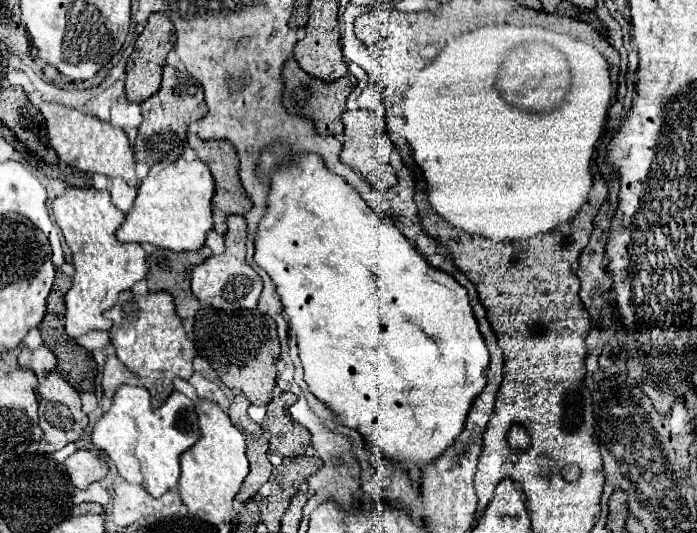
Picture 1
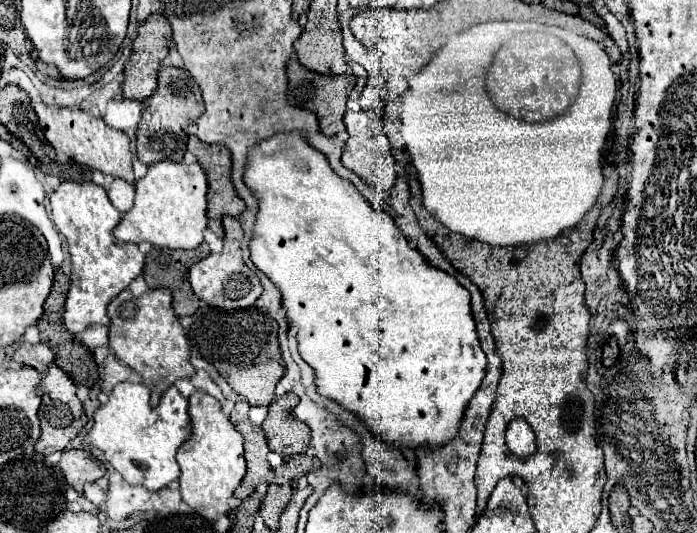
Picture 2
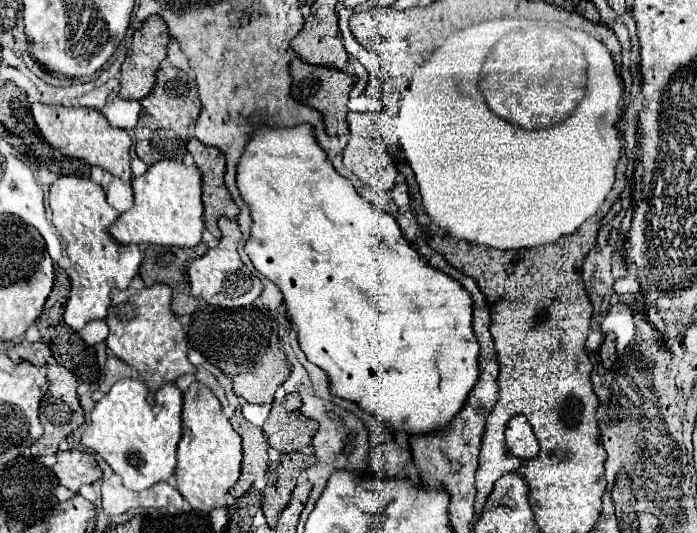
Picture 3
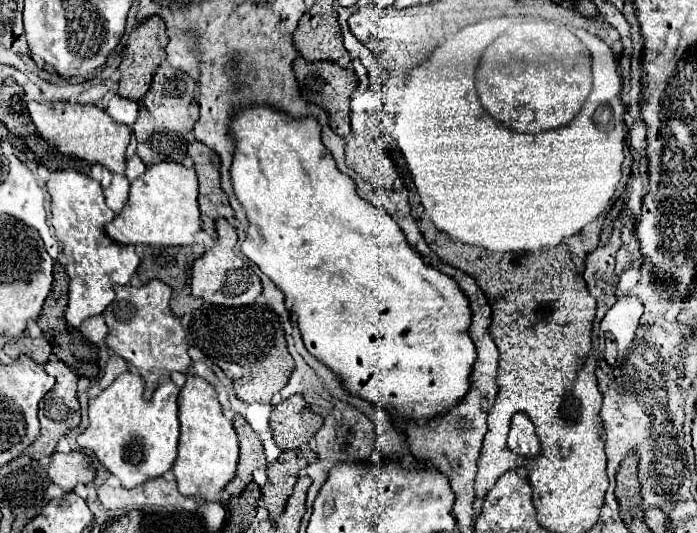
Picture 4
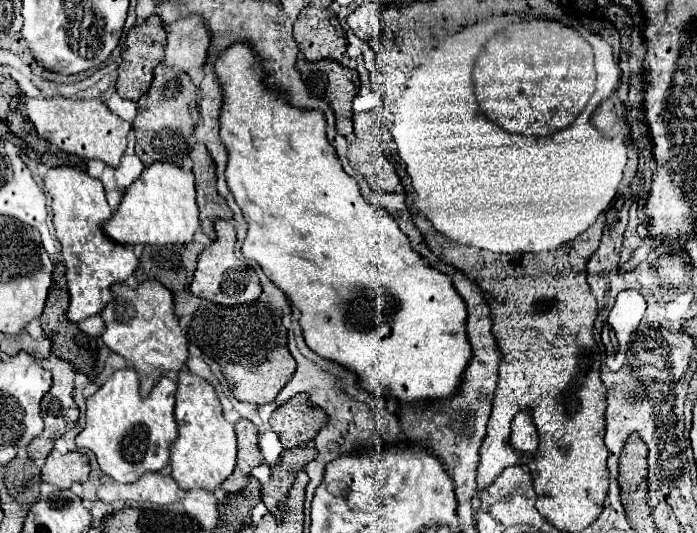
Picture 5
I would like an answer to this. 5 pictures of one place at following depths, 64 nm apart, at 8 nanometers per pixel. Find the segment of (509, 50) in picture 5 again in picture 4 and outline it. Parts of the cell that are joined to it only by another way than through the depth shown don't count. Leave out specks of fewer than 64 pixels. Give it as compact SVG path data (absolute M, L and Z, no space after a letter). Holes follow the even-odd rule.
M552 22L518 24L496 38L484 52L476 70L476 90L490 116L518 134L540 134L566 126L582 108L592 90L592 62L586 46L566 28Z

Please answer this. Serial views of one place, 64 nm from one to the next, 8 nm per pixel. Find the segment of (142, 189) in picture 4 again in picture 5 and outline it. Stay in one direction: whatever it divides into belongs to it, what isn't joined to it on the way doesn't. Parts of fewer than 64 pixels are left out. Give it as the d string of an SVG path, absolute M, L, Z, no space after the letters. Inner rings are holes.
M152 164L126 190L120 208L104 222L104 232L118 244L188 244L200 228L192 170L176 164Z

